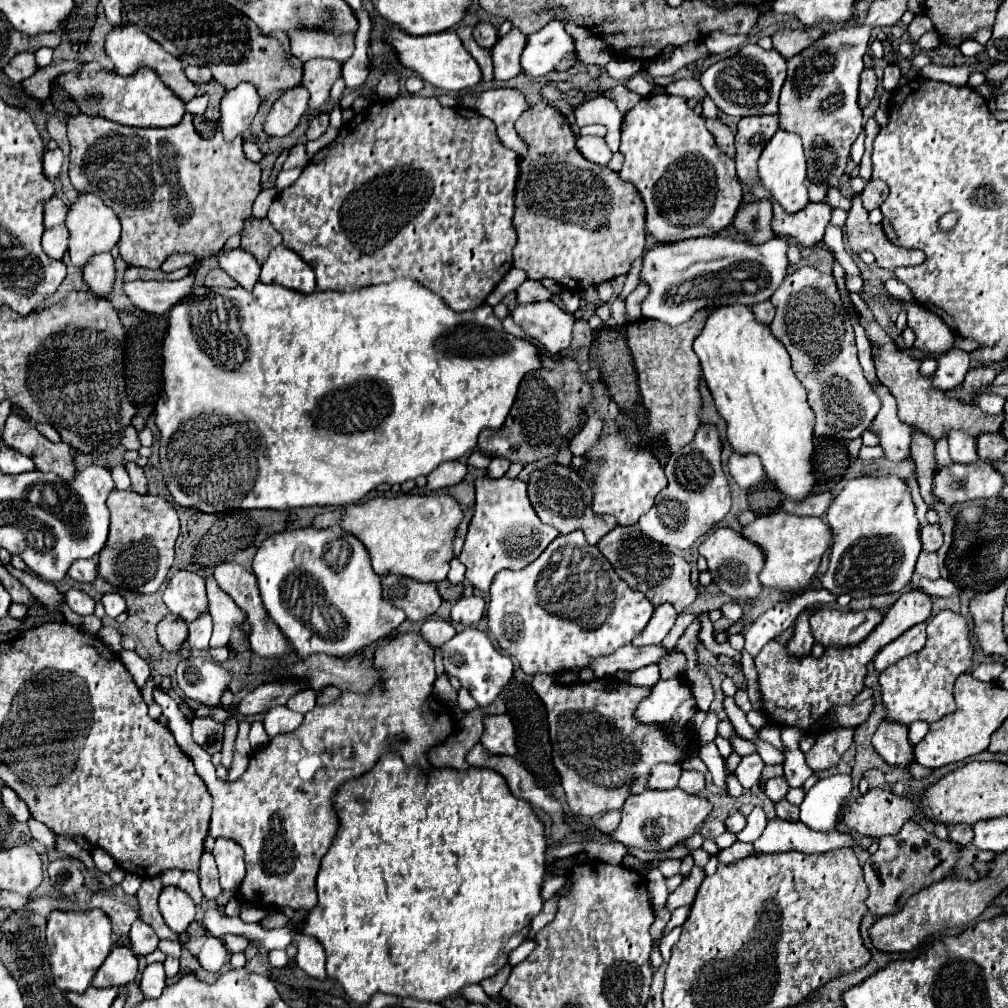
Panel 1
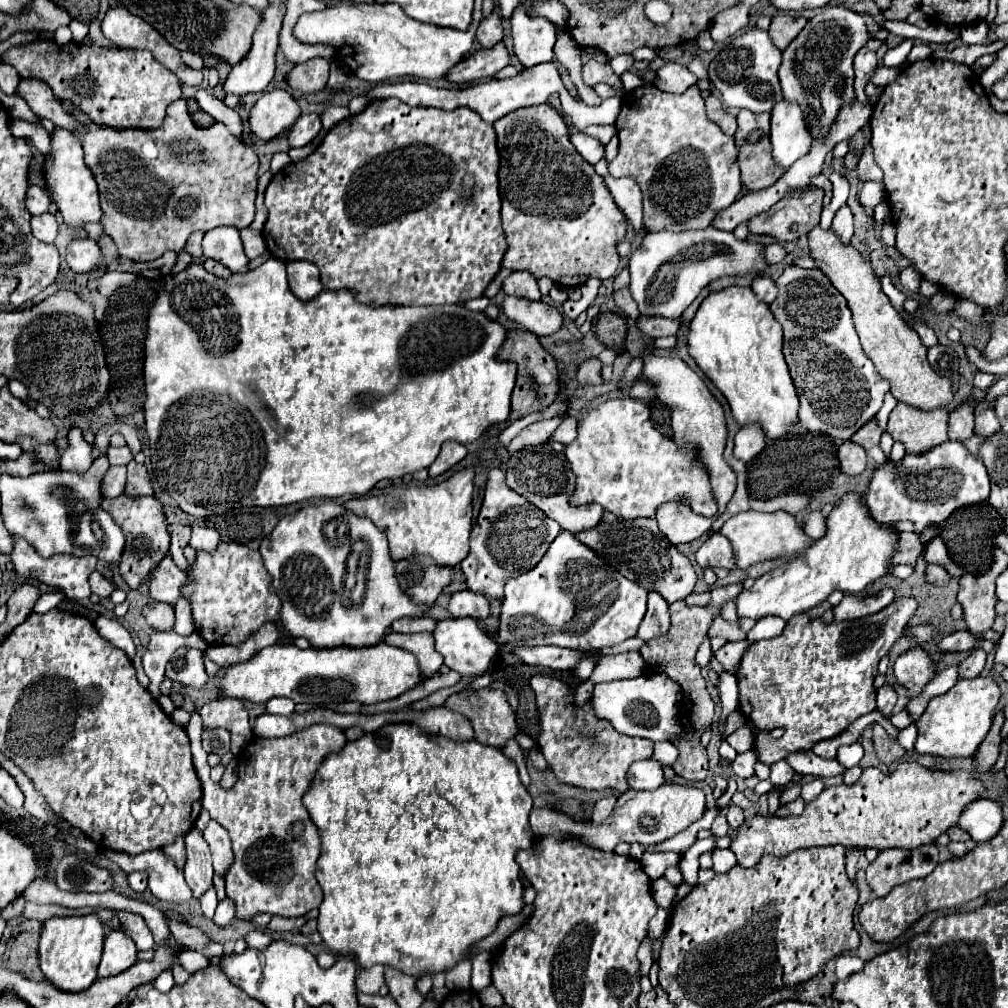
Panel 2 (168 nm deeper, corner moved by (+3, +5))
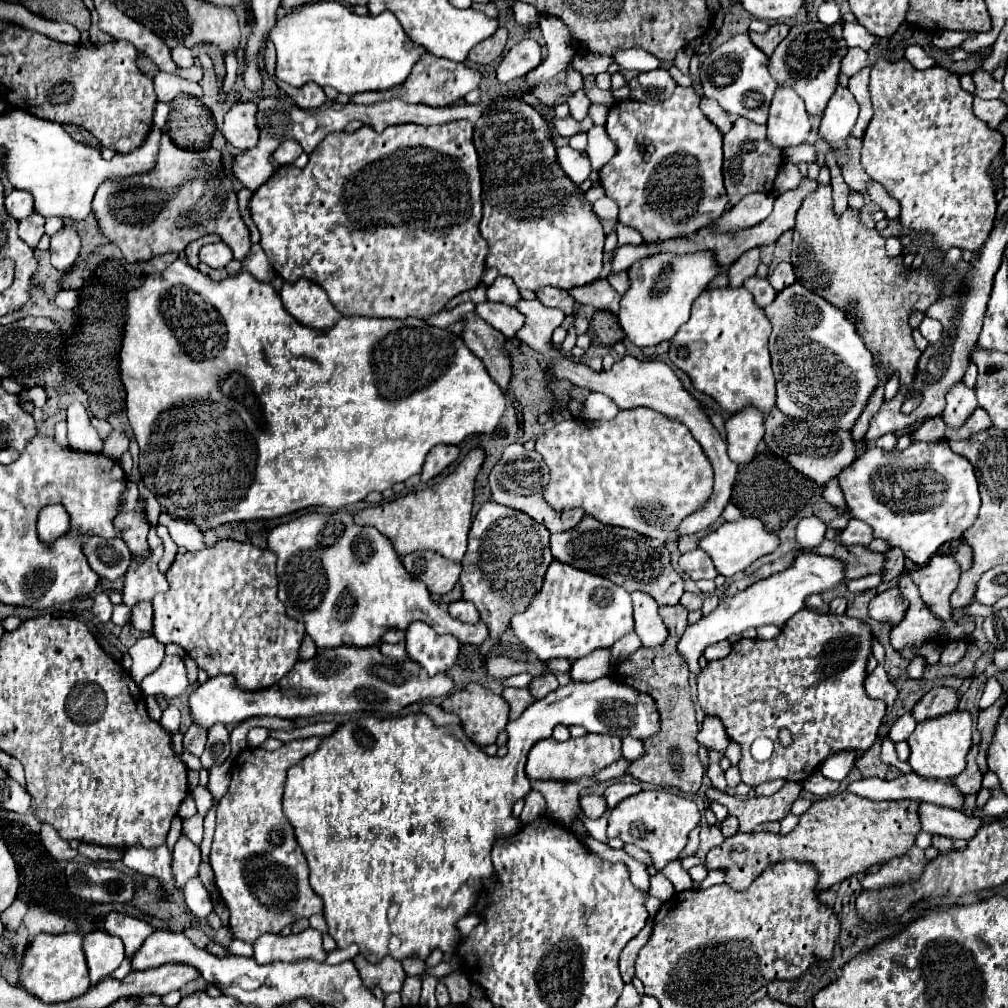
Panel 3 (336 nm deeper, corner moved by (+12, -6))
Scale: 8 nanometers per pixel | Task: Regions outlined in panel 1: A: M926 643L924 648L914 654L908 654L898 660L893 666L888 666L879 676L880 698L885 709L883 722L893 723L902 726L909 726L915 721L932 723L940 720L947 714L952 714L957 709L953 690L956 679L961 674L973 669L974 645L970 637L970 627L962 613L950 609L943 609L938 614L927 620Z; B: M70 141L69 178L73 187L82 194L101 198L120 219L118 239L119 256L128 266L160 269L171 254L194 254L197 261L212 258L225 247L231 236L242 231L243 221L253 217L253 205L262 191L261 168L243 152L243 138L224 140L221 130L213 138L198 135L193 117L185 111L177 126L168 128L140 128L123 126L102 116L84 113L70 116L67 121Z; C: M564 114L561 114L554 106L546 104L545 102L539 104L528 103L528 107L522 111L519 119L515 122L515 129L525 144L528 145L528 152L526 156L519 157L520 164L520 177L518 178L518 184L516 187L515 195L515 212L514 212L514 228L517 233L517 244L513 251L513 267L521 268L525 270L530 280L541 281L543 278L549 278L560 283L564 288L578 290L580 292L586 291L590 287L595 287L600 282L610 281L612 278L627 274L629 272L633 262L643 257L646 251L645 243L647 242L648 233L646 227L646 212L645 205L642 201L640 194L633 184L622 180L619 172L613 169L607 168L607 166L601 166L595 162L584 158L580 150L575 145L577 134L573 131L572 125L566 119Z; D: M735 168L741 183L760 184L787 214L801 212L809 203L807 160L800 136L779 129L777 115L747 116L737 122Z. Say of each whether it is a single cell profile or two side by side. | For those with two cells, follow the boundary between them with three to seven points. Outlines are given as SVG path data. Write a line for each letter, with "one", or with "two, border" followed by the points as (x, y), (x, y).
A: one
B: one
C: one
D: two, border (778, 128), (767, 141), (757, 159), (756, 179), (758, 183)

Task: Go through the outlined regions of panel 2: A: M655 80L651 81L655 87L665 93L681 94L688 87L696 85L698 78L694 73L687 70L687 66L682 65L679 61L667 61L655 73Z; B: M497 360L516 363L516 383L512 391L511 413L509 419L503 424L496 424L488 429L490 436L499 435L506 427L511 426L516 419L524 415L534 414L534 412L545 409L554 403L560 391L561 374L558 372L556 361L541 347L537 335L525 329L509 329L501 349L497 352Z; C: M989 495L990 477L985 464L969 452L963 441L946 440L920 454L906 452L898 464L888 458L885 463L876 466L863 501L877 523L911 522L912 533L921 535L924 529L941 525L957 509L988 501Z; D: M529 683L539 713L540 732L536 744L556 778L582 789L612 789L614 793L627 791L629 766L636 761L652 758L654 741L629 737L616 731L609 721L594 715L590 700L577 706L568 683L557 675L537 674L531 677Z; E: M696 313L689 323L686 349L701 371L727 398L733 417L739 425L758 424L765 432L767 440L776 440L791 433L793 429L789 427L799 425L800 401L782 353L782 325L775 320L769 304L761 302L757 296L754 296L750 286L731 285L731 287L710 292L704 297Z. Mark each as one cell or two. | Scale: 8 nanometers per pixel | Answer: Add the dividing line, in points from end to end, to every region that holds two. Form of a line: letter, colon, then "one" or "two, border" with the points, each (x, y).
A: one
B: one
C: one
D: one
E: one

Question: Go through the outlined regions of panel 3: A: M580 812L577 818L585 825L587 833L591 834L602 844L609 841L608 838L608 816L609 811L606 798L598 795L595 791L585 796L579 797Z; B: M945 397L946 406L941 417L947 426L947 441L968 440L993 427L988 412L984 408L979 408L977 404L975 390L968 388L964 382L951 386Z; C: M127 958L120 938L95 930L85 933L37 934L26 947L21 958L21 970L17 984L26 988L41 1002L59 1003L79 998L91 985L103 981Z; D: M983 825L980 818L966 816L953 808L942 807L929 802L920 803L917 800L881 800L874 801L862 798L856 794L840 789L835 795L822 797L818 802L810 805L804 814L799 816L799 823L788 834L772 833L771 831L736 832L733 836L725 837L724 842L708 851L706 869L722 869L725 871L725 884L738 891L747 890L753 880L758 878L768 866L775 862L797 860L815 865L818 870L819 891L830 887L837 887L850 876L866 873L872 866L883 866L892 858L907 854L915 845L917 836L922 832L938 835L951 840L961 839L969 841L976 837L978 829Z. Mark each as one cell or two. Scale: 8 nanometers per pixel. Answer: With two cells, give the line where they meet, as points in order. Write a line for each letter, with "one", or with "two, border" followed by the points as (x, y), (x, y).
A: two, border (581, 808), (582, 812), (591, 819), (597, 819), (604, 813), (606, 815)
B: two, border (978, 406), (959, 428), (947, 429)
C: two, border (83, 935), (82, 948), (91, 984)
D: two, border (921, 803), (918, 812), (923, 831)

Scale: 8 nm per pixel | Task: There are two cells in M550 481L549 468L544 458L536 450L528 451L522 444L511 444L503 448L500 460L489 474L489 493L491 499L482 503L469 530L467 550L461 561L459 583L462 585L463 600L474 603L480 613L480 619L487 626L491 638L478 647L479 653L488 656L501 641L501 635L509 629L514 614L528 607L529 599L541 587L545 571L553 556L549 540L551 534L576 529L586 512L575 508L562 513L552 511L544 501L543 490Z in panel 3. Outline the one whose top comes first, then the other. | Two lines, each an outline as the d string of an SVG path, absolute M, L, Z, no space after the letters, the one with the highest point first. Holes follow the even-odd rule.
M511 444L503 448L500 460L496 462L489 474L489 493L491 499L497 504L515 508L528 514L541 526L546 527L551 534L576 529L586 512L582 508L575 508L562 513L552 511L544 501L543 490L550 481L549 468L544 458L536 450L528 451L522 444Z
M492 499L483 502L477 513L470 527L467 550L461 561L459 583L462 585L463 600L474 603L481 621L490 632L491 638L478 647L481 655L488 656L501 641L501 635L509 629L512 616L528 607L529 599L532 599L532 595L540 589L553 556L549 544L551 533L528 514L497 504Z

